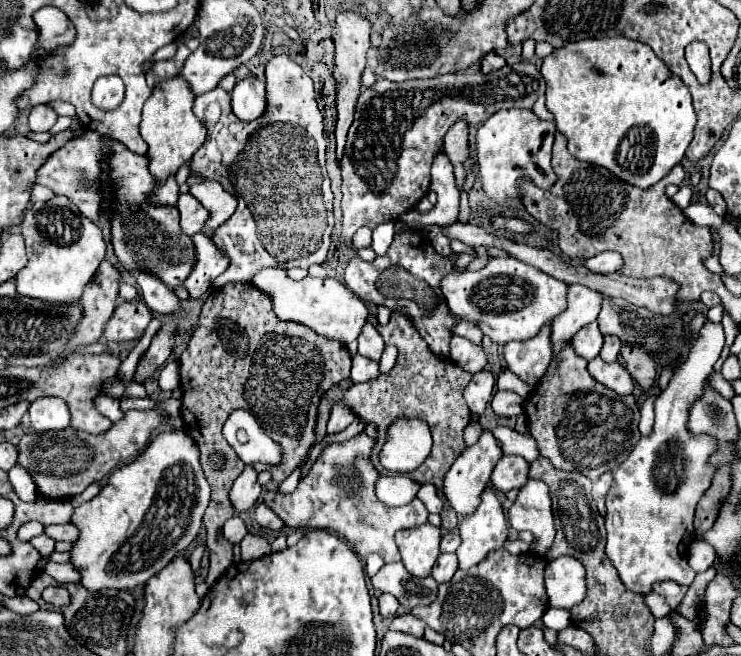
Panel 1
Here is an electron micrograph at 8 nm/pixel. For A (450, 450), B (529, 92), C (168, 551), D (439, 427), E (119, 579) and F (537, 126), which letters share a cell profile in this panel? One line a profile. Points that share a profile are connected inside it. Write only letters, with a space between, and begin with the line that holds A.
A D
B
C E
F

